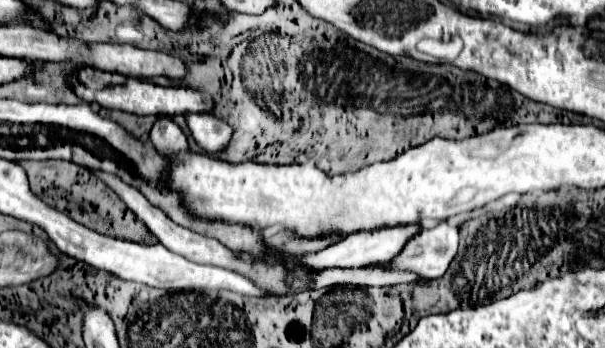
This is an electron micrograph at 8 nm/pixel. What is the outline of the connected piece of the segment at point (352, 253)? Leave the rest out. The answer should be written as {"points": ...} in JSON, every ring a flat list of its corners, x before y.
{"points":[[405,225,405,227,391,227,391,229,379,229,379,231,361,231,361,233,353,233,345,239,341,239,335,245,329,245,327,249,319,251,319,253,309,253,305,257,297,257,295,261,291,259,287,263,287,267,291,265,309,265,313,269,327,269,327,267,359,267,359,265,371,265,371,263,387,263,391,261,403,247,405,243,419,231,417,225]]}

